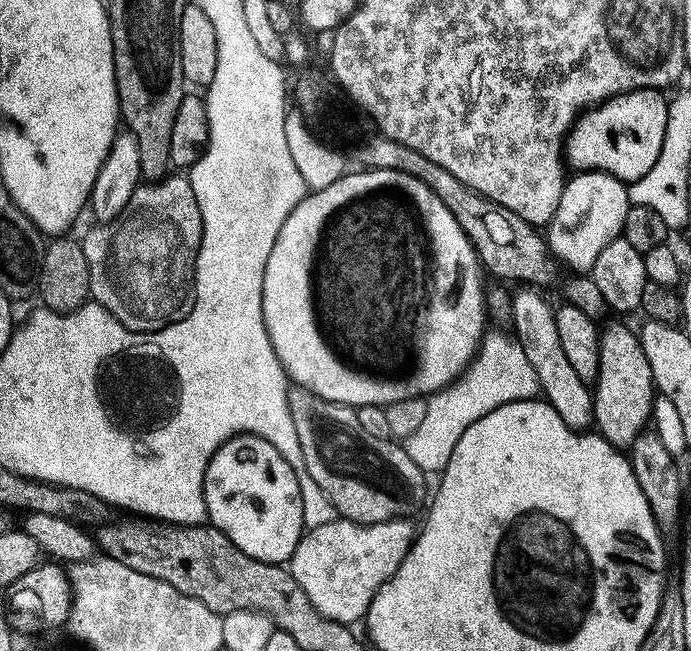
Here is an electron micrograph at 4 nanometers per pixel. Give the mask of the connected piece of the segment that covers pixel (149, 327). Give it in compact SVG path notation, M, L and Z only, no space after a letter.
M169 174L162 180L155 182L142 182L134 190L134 198L130 198L127 210L109 224L97 223L96 228L92 228L82 239L82 247L86 254L86 266L90 274L90 286L88 291L91 299L95 303L102 305L111 316L118 318L122 326L126 326L132 332L157 332L168 324L175 324L177 320L186 318L196 301L196 259L200 253L200 243L202 242L202 210L198 210L198 198L194 198L192 184L188 181L187 175Z

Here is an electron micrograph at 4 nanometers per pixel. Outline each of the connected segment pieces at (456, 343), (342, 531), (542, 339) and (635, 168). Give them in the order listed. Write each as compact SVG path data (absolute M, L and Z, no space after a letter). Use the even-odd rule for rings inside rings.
M365 168L355 171L345 171L343 176L338 177L334 182L330 182L330 186L315 189L316 234L318 234L318 228L324 222L324 218L330 214L330 210L334 210L344 200L348 200L356 194L362 194L362 192L374 188L374 186L398 182L400 186L410 188L412 194L418 198L418 204L424 212L428 228L432 230L432 236L434 236L434 252L436 252L436 260L438 260L438 274L436 274L434 284L432 284L430 322L424 324L424 346L422 346L420 368L418 368L416 376L412 376L404 384L388 384L386 382L384 388L382 388L380 382L372 380L370 383L373 386L380 387L380 401L385 405L402 402L403 399L427 398L432 393L447 388L462 375L464 369L472 363L472 357L476 355L482 341L485 339L486 288L480 285L480 272L482 273L480 257L477 256L476 249L472 247L472 241L468 239L468 236L462 230L462 226L454 218L454 214L444 205L442 198L438 198L436 193L432 198L428 194L430 190L426 190L426 186L422 186L422 181L418 176L406 178L406 173L402 170L386 170L385 168ZM458 260L464 262L462 272L466 272L466 274L460 276L457 274ZM454 278L460 278L460 280L454 280ZM459 284L462 285L462 302L456 304L456 286Z
M337 518L326 522L326 526L307 529L292 555L291 574L298 586L302 586L306 598L323 616L339 624L355 625L355 620L363 621L367 617L370 602L380 587L396 573L398 566L402 566L414 539L412 522L408 518L397 518L377 524L356 524L352 520Z
M536 286L521 287L521 292L511 297L510 324L516 327L514 333L525 352L530 366L537 374L537 385L543 399L548 401L554 410L558 410L558 418L566 422L566 426L577 430L588 430L593 427L592 398L593 389L578 378L578 370L573 370L566 353L562 351L562 342L558 338L556 314L541 289Z
M636 88L632 92L617 92L605 100L603 104L597 104L576 117L568 135L564 137L562 155L569 169L579 172L599 170L609 172L611 176L617 176L619 180L631 182L642 178L658 162L658 154L662 150L662 142L666 134L666 122L668 121L669 101L664 100L665 93L655 88Z

